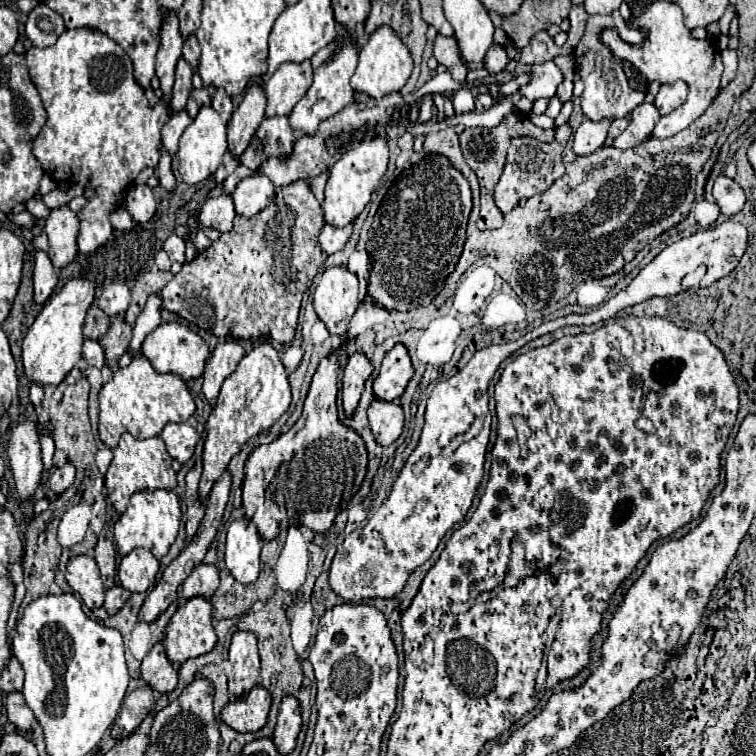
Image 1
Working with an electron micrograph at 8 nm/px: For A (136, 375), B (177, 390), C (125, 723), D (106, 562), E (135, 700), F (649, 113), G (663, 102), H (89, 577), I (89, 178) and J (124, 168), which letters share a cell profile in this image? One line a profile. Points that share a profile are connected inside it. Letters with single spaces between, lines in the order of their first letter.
A B
C E
D
F
G
H
I J

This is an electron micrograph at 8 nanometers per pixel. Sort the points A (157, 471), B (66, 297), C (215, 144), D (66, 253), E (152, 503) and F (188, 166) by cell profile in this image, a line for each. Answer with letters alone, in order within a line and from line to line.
A
B
C F
D
E

